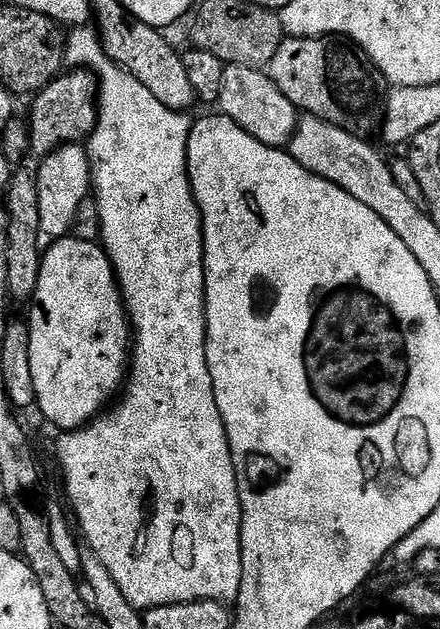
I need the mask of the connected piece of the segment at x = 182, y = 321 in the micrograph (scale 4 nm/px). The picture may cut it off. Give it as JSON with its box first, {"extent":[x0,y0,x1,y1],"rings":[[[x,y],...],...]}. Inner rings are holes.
{"extent":[58,25,242,612],"rings":[[[89,25],[79,26],[69,31],[68,37],[66,38],[66,62],[69,63],[71,67],[85,68],[89,70],[95,75],[98,82],[98,119],[96,120],[95,128],[88,139],[90,176],[92,179],[92,190],[96,195],[98,211],[100,212],[100,224],[102,225],[100,242],[118,275],[118,284],[122,287],[122,296],[126,304],[126,313],[132,327],[132,353],[128,363],[128,377],[124,383],[124,393],[109,407],[109,409],[99,414],[89,426],[82,426],[79,430],[71,430],[63,433],[61,435],[62,439],[58,442],[58,462],[62,465],[63,476],[66,477],[66,494],[70,497],[70,502],[74,505],[75,512],[82,517],[82,530],[80,526],[80,534],[84,539],[85,545],[92,553],[95,553],[96,556],[100,558],[104,567],[108,568],[109,575],[112,576],[113,580],[116,580],[117,587],[120,588],[124,596],[127,597],[127,600],[129,600],[131,605],[133,605],[139,612],[145,612],[152,608],[156,608],[157,606],[171,606],[172,604],[184,604],[185,602],[212,601],[230,604],[237,599],[238,593],[240,592],[240,584],[242,583],[242,505],[240,504],[240,492],[238,491],[238,485],[236,484],[236,472],[234,471],[234,465],[232,464],[232,452],[230,451],[230,445],[228,444],[228,436],[226,435],[226,429],[224,428],[224,420],[220,416],[220,408],[216,408],[216,392],[212,388],[212,372],[208,372],[208,356],[206,355],[206,269],[204,268],[202,213],[194,199],[194,193],[190,187],[190,178],[186,174],[186,145],[188,144],[188,136],[190,135],[192,122],[191,119],[186,119],[187,115],[183,113],[183,111],[164,108],[164,104],[160,104],[160,100],[156,100],[156,96],[152,96],[152,92],[148,92],[148,88],[144,88],[144,84],[140,84],[140,80],[136,80],[136,76],[132,76],[127,70],[116,65],[115,62],[104,53],[102,50],[102,43],[97,33],[95,33]]]}

